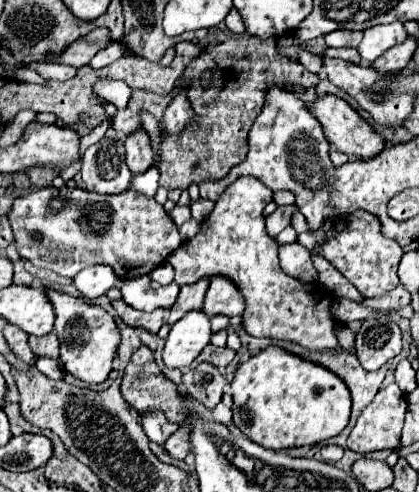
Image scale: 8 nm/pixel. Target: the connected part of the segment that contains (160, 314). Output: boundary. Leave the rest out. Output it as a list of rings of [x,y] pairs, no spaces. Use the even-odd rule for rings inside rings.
[[[114,300],[112,306],[118,312],[118,316],[122,318],[122,322],[126,322],[132,328],[144,328],[152,334],[156,334],[160,330],[160,326],[166,322],[166,314],[168,314],[168,310],[164,310],[164,308],[158,308],[154,312],[138,312],[138,310],[130,308],[128,304],[124,304],[122,300]]]

